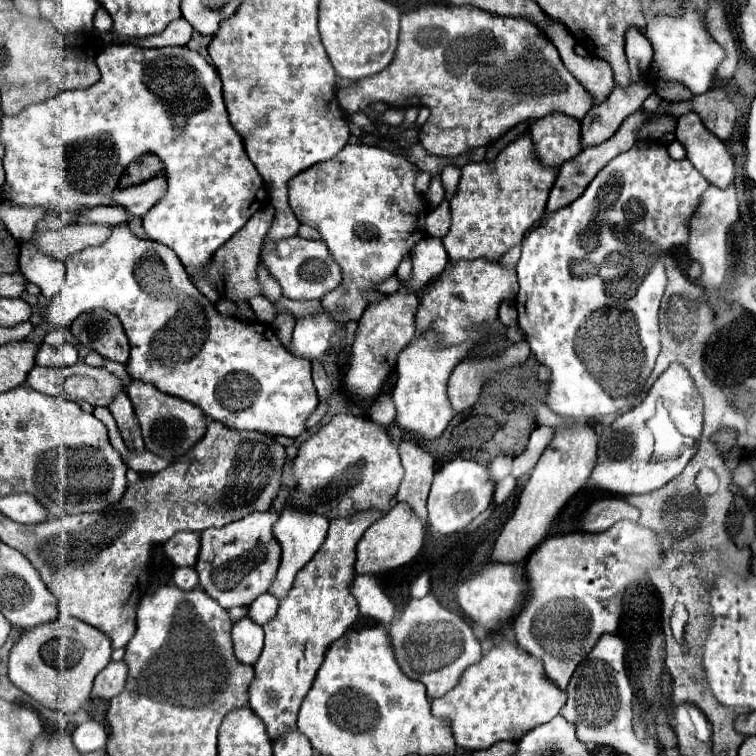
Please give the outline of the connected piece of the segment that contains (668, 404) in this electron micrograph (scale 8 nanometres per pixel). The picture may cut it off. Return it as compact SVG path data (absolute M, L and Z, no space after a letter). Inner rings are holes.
M671 364L651 386L643 402L619 416L599 438L597 464L591 482L617 496L645 494L661 488L683 472L697 452L703 426L703 400L689 372Z

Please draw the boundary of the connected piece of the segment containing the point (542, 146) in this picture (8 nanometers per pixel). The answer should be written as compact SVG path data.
M549 114L529 126L537 158L547 168L559 168L583 150L581 122L565 114Z

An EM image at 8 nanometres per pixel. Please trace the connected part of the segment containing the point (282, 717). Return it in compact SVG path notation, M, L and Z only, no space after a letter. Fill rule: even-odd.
M359 512L359 516L351 516L351 520L333 520L331 526L329 526L329 532L327 532L327 540L323 542L319 552L299 570L291 590L279 600L279 610L277 610L275 618L271 618L263 626L263 630L265 630L265 648L263 648L257 664L253 666L255 668L255 678L249 686L249 706L265 722L267 732L273 740L287 734L287 730L291 730L297 724L299 706L301 706L305 694L309 692L309 688L313 684L319 666L325 660L327 648L335 640L339 640L359 616L357 600L349 590L349 586L355 578L355 570L353 570L355 546L357 546L359 538L363 536L365 528L369 528L379 518L381 516L375 516L375 512Z

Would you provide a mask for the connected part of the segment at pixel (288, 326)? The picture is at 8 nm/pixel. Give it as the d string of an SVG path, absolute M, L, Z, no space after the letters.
M279 314L273 322L273 328L277 332L277 338L281 340L281 344L291 350L291 334L293 334L293 324L295 324L295 318L289 316L289 314Z

